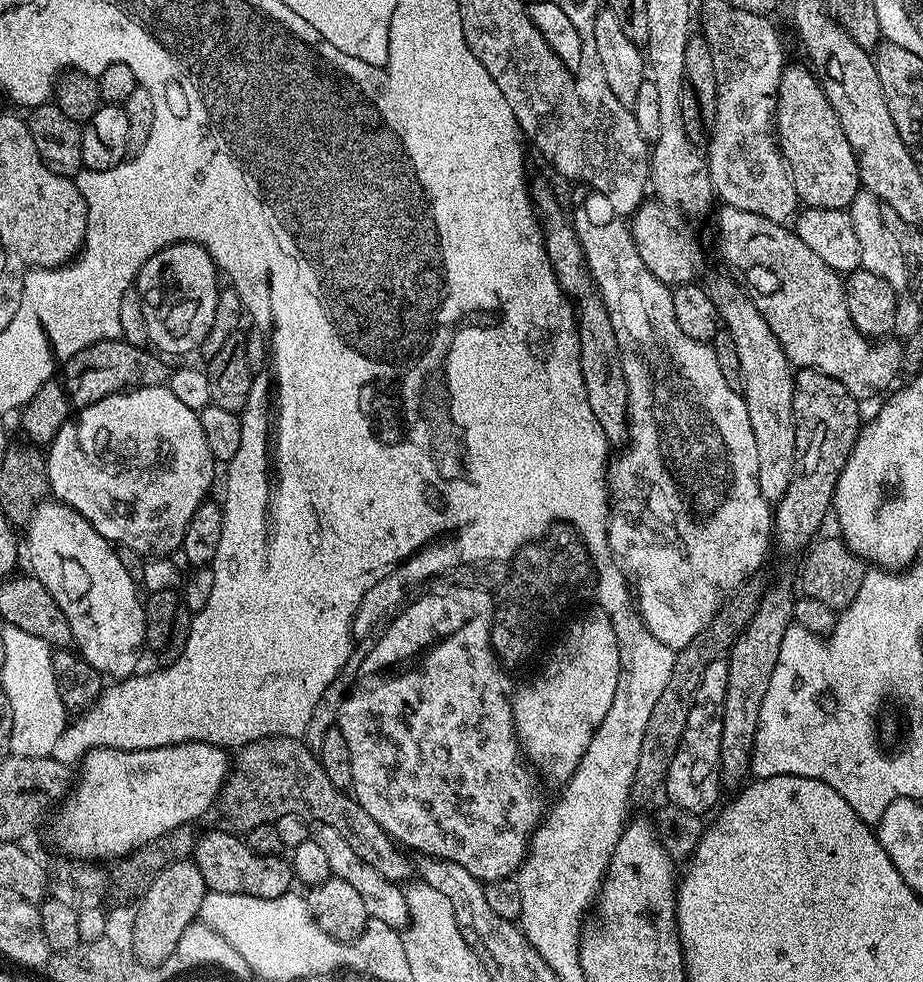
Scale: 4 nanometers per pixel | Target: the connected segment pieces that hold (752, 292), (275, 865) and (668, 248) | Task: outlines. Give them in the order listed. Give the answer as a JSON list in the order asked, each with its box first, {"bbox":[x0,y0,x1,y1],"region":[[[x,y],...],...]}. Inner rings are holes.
[{"bbox":[716,204,905,402],"region":[[[724,204],[721,209],[720,217],[716,220],[716,228],[720,231],[720,256],[728,263],[729,270],[733,272],[729,273],[742,285],[756,309],[762,314],[762,318],[766,318],[770,330],[774,330],[774,338],[778,338],[778,342],[782,346],[789,364],[795,366],[797,369],[813,368],[830,378],[834,378],[838,382],[842,382],[842,386],[846,386],[846,390],[850,390],[850,394],[857,402],[865,402],[864,400],[878,395],[879,392],[885,391],[884,393],[887,393],[897,383],[895,380],[896,375],[900,372],[900,364],[902,368],[902,365],[905,363],[904,349],[901,341],[896,341],[896,338],[884,338],[879,342],[873,342],[869,337],[863,336],[856,329],[854,322],[850,318],[850,310],[846,306],[846,298],[844,297],[845,281],[842,279],[841,273],[830,270],[830,266],[826,266],[826,262],[822,262],[822,258],[818,258],[797,238],[795,231],[791,227],[784,224],[775,224],[774,222],[770,222],[770,218],[762,218],[762,214],[750,214],[746,210],[738,210],[729,204]]]},{"bbox":[194,831,295,898],"region":[[[231,831],[228,832],[208,832],[205,836],[203,833],[194,845],[194,863],[198,866],[209,892],[278,898],[291,891],[295,875],[289,859],[281,855],[257,854],[247,841]]]},{"bbox":[630,202,696,285],"region":[[[645,202],[632,213],[630,227],[632,238],[638,246],[646,270],[666,285],[686,284],[696,277],[696,238],[684,224],[685,219],[659,202]]]}]

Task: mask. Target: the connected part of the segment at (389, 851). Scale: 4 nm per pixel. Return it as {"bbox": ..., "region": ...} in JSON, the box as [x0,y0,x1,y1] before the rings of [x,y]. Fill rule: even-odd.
{"bbox":[218,736,414,882],"region":[[[271,736],[265,740],[255,740],[235,753],[230,764],[228,779],[224,781],[218,809],[233,824],[233,829],[247,834],[252,828],[263,824],[275,824],[283,815],[296,815],[307,822],[325,824],[338,834],[384,880],[408,882],[414,876],[414,864],[407,860],[395,840],[391,840],[362,810],[362,806],[351,795],[345,794],[330,782],[317,755],[307,747],[303,739],[294,736]]]}

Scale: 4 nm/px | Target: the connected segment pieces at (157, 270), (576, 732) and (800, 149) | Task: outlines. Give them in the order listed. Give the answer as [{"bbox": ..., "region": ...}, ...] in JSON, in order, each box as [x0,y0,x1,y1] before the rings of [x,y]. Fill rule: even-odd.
[{"bbox":[134,242,220,357],"region":[[[185,242],[182,244],[167,244],[158,250],[141,266],[136,276],[134,291],[140,295],[142,314],[146,318],[146,330],[151,347],[165,357],[184,356],[192,352],[212,332],[216,324],[216,307],[220,304],[220,292],[216,289],[218,269],[210,258],[207,248],[201,244]]]},{"bbox":[512,606,620,784],"region":[[[599,606],[576,620],[564,632],[560,645],[548,656],[544,669],[529,684],[515,689],[512,696],[512,721],[516,727],[516,738],[520,742],[523,755],[533,765],[540,767],[540,772],[552,784],[567,784],[582,754],[586,754],[586,746],[590,746],[590,738],[602,726],[602,718],[606,718],[606,710],[610,710],[610,702],[614,702],[614,690],[618,690],[620,677],[620,655],[618,654],[618,638],[614,634],[614,626],[610,618]]]},{"bbox":[774,63,862,210],"region":[[[789,63],[780,75],[774,117],[776,143],[780,146],[794,182],[796,199],[801,205],[846,210],[850,202],[854,202],[854,194],[862,190],[858,162],[854,150],[850,150],[850,142],[846,142],[842,122],[838,122],[838,114],[834,114],[834,106],[830,106],[816,73],[801,64]]]}]

